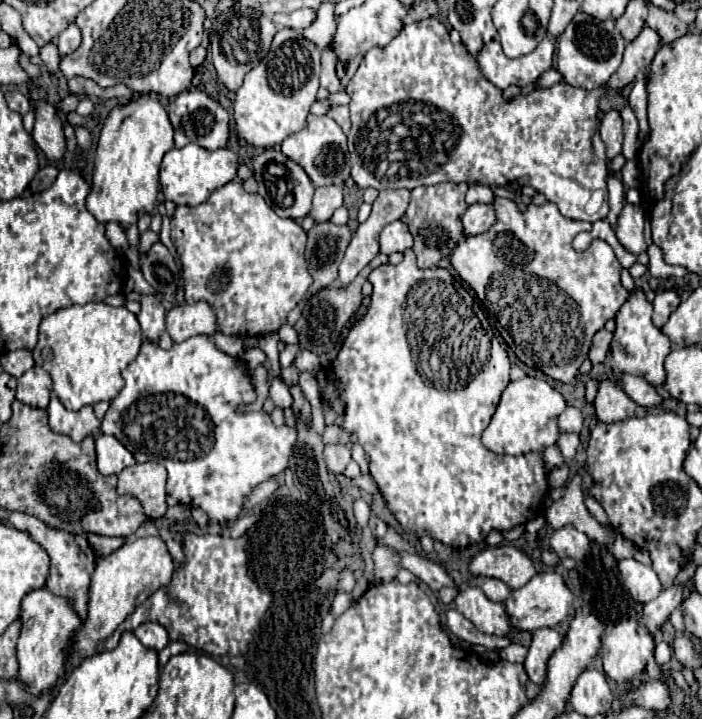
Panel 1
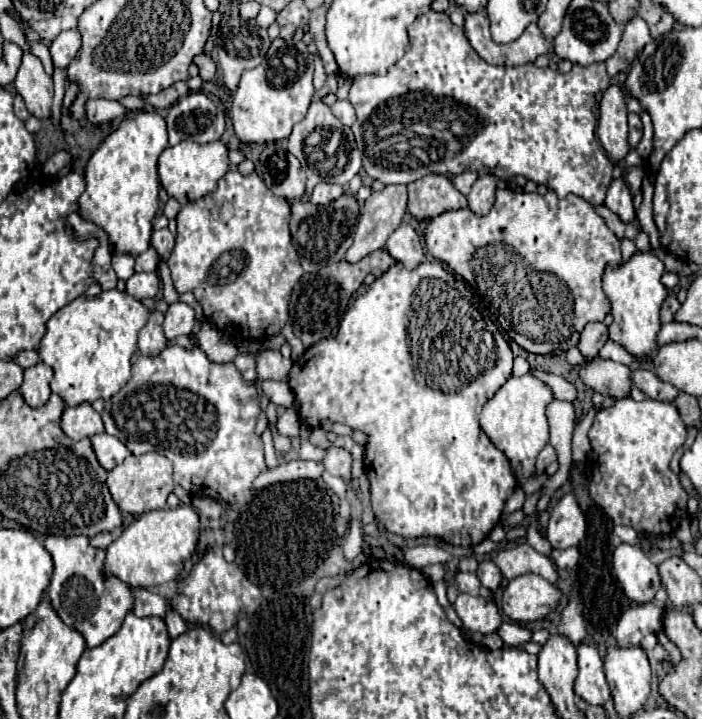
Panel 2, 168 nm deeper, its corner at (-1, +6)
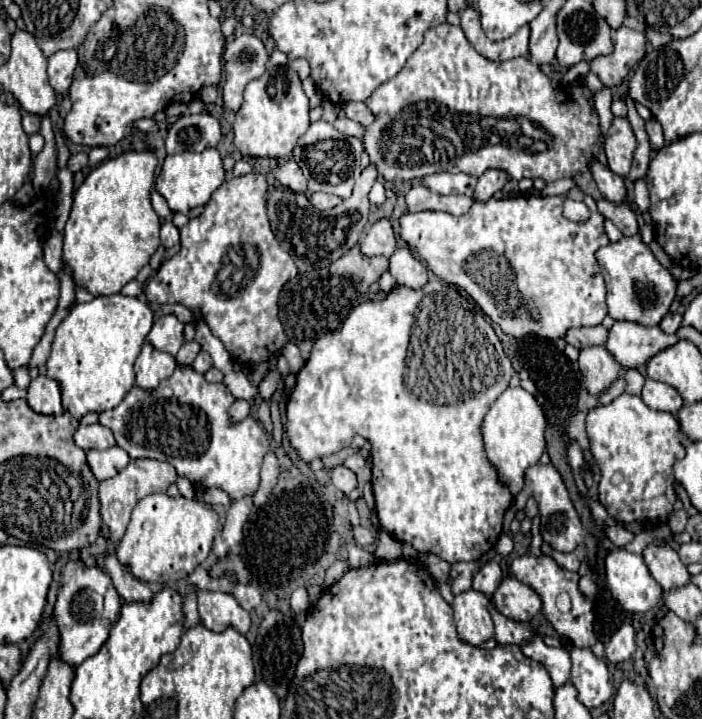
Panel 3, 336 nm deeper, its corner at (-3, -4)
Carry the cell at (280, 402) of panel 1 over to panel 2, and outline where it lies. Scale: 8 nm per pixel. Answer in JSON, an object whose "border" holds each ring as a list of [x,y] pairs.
{"border":[[[265,380],[265,382],[261,384],[261,390],[263,390],[263,394],[265,394],[275,406],[285,406],[285,408],[289,408],[289,406],[293,404],[293,400],[295,400],[295,394],[293,394],[293,390],[289,388],[287,382]]]}

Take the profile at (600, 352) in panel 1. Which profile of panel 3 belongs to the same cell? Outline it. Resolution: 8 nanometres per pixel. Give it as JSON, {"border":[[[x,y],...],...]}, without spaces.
{"border":[[[603,324],[597,326],[581,326],[581,328],[569,328],[565,334],[565,342],[575,346],[575,348],[583,348],[583,346],[591,346],[591,344],[599,344],[603,346],[607,342],[607,328]]]}

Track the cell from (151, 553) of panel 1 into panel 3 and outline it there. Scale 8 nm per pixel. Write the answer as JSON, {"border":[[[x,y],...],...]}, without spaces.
{"border":[[[151,494],[143,500],[139,500],[135,510],[131,512],[131,522],[127,526],[127,532],[117,546],[117,558],[119,558],[119,562],[127,562],[131,566],[131,570],[135,570],[135,576],[139,580],[155,582],[155,584],[177,582],[181,578],[187,578],[197,564],[205,562],[219,528],[221,528],[219,516],[211,506],[207,506],[199,500],[183,498],[183,496],[171,498],[167,494]]]}

